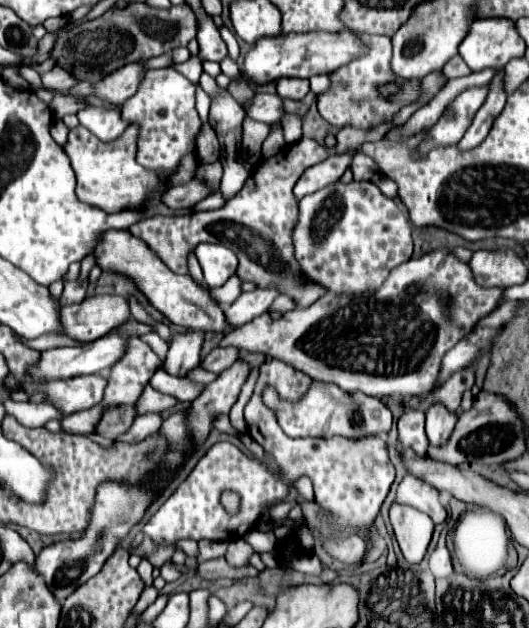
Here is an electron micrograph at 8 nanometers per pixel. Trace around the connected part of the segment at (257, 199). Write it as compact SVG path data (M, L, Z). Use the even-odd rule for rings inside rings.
M442 72L430 73L422 79L422 94L419 99L415 103L409 103L405 109L399 109L399 113L395 115L395 119L391 119L391 123L381 123L371 129L343 127L335 135L337 145L334 149L321 147L315 139L305 139L305 137L293 145L283 147L277 155L263 159L261 165L253 171L255 175L251 175L245 181L243 189L235 197L231 197L227 201L227 205L221 209L197 211L187 217L163 217L163 215L147 217L139 223L133 223L133 227L129 227L129 233L135 237L141 237L151 247L151 251L157 251L159 259L177 275L187 275L187 257L199 243L203 243L203 241L223 243L239 259L237 277L241 281L251 281L251 283L255 283L255 287L275 285L275 289L281 295L289 295L297 307L309 307L311 303L315 303L315 299L319 299L327 291L325 291L325 287L321 287L313 281L305 283L307 279L303 277L301 265L293 255L291 233L293 233L293 229L297 225L297 217L299 217L297 197L293 195L293 187L295 187L297 179L303 175L303 171L309 165L321 163L329 155L344 154L349 149L359 151L364 142L383 139L393 127L403 125L417 109L429 103L443 88L447 80Z

